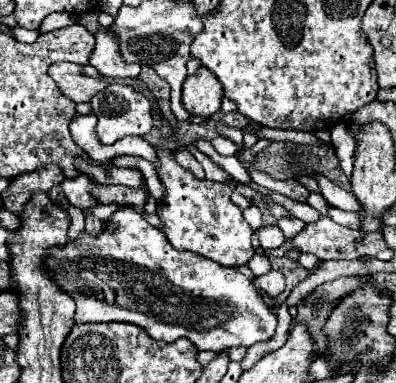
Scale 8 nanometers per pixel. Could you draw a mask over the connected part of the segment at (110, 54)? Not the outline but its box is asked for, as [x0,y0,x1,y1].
[90,27,140,79]

